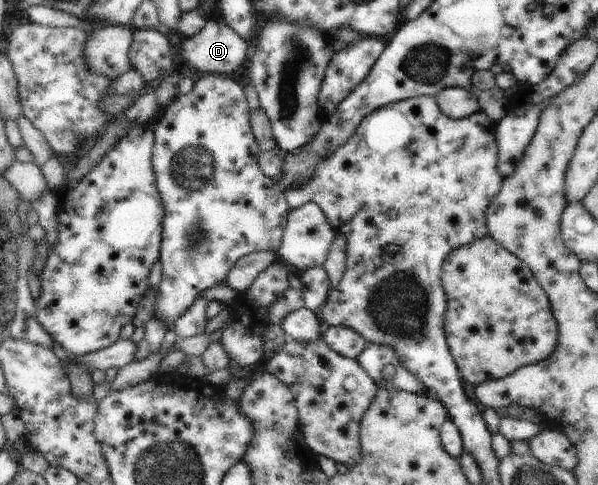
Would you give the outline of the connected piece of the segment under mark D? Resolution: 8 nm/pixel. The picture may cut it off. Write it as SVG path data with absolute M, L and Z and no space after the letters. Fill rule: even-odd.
M220 18L209 20L195 38L187 38L181 44L185 64L201 72L229 74L247 62L249 53L247 41Z

